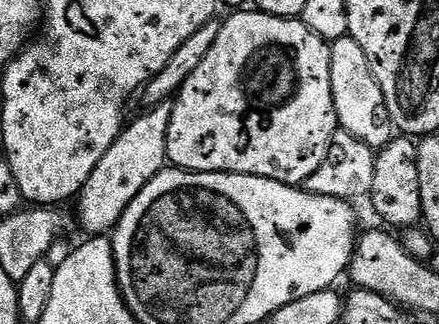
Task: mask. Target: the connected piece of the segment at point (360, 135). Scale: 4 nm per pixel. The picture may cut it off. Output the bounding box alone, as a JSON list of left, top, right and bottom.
[330,35,396,151]

